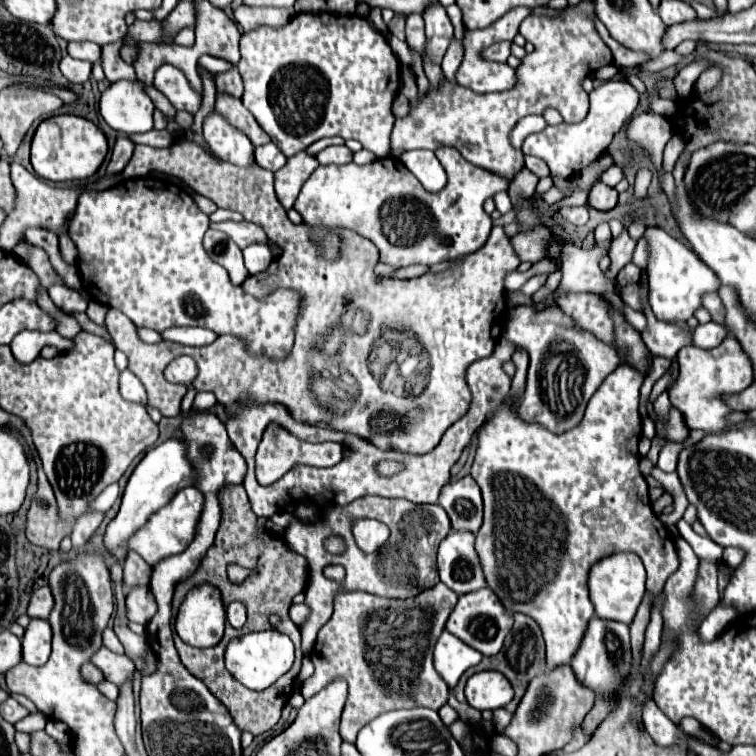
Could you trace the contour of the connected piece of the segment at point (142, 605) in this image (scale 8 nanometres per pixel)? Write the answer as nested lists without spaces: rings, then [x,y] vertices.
[[[149,586],[136,587],[133,593],[126,597],[126,616],[129,621],[146,625],[157,612],[157,603]]]

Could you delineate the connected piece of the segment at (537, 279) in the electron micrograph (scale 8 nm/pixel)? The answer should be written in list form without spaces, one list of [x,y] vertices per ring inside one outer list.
[[[535,275],[535,277],[531,277],[531,279],[519,289],[519,293],[525,293],[525,297],[531,297],[531,295],[541,287],[541,283],[545,281],[545,277],[547,277],[547,275]]]

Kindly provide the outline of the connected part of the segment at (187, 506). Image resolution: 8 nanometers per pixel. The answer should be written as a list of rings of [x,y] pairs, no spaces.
[[[197,487],[181,489],[165,507],[161,507],[155,515],[151,515],[151,519],[141,529],[137,529],[133,537],[129,537],[127,551],[139,553],[149,565],[155,565],[163,557],[181,553],[195,539],[195,529],[203,511],[203,503],[205,503],[205,497]]]

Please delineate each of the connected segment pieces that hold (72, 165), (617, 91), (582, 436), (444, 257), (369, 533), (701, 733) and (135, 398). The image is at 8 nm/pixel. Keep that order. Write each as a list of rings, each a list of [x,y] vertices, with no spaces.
[[[53,115],[45,119],[33,135],[31,165],[41,179],[55,181],[55,183],[79,181],[91,177],[101,167],[107,149],[109,147],[103,131],[89,119],[77,115]]]
[[[613,79],[593,89],[589,93],[589,99],[591,99],[591,107],[587,117],[581,123],[575,123],[575,125],[561,123],[555,127],[549,125],[539,133],[531,133],[523,143],[523,153],[543,159],[551,169],[551,177],[567,179],[579,169],[587,167],[591,161],[595,161],[609,147],[615,133],[621,131],[631,121],[633,111],[637,109],[637,103],[639,103],[639,93],[629,81]]]
[[[621,365],[617,367],[605,381],[603,385],[595,391],[595,395],[591,397],[585,417],[583,421],[573,427],[567,433],[555,435],[549,429],[545,429],[539,423],[527,423],[519,417],[519,399],[513,399],[511,395],[507,395],[501,405],[491,413],[491,417],[481,425],[479,433],[477,433],[477,455],[471,467],[471,475],[473,479],[479,483],[481,493],[483,493],[483,503],[485,503],[485,519],[483,525],[477,533],[477,541],[475,541],[475,549],[477,555],[481,559],[481,567],[487,579],[487,585],[495,591],[495,595],[501,599],[501,603],[505,605],[505,609],[509,611],[521,611],[529,617],[533,617],[543,631],[545,643],[547,643],[547,669],[555,669],[555,665],[569,665],[569,661],[573,659],[573,653],[577,653],[579,645],[581,645],[581,637],[585,635],[585,625],[589,625],[587,621],[593,617],[593,603],[589,599],[589,591],[587,591],[587,577],[589,577],[589,569],[601,561],[603,557],[609,557],[613,553],[621,553],[621,551],[631,551],[637,553],[645,565],[647,573],[646,592],[651,596],[651,604],[653,606],[656,596],[661,593],[669,575],[673,575],[679,567],[679,557],[677,557],[677,549],[675,549],[675,537],[669,533],[669,529],[659,521],[659,517],[653,513],[651,509],[651,501],[649,501],[649,487],[643,481],[645,477],[639,471],[639,451],[637,451],[637,443],[641,439],[641,415],[639,415],[639,389],[645,381],[645,375],[637,369],[633,369],[631,365]]]
[[[439,147],[437,159],[447,171],[447,185],[439,193],[429,193],[417,177],[399,159],[377,159],[371,165],[319,165],[305,181],[295,211],[311,231],[319,255],[327,261],[339,259],[339,229],[357,231],[375,243],[379,261],[393,267],[409,267],[415,263],[435,265],[451,261],[480,249],[493,227],[492,218],[483,211],[483,203],[499,191],[509,189],[509,181],[471,165],[453,147]]]
[[[357,519],[351,529],[358,547],[366,553],[377,551],[389,539],[389,527],[375,519]]]
[[[687,717],[687,719],[683,719],[681,721],[681,729],[685,729],[685,733],[687,735],[691,735],[691,737],[697,737],[697,739],[701,739],[701,741],[705,741],[705,743],[709,743],[709,745],[719,745],[719,739],[711,733],[711,731],[707,731],[697,719],[691,719],[691,717]]]
[[[125,369],[125,371],[121,373],[121,395],[123,395],[127,401],[131,401],[131,403],[143,405],[155,423],[159,423],[159,419],[163,417],[161,413],[157,413],[157,409],[153,409],[153,407],[149,405],[145,387],[139,383],[139,377],[137,377],[135,373],[131,373],[129,369]]]

